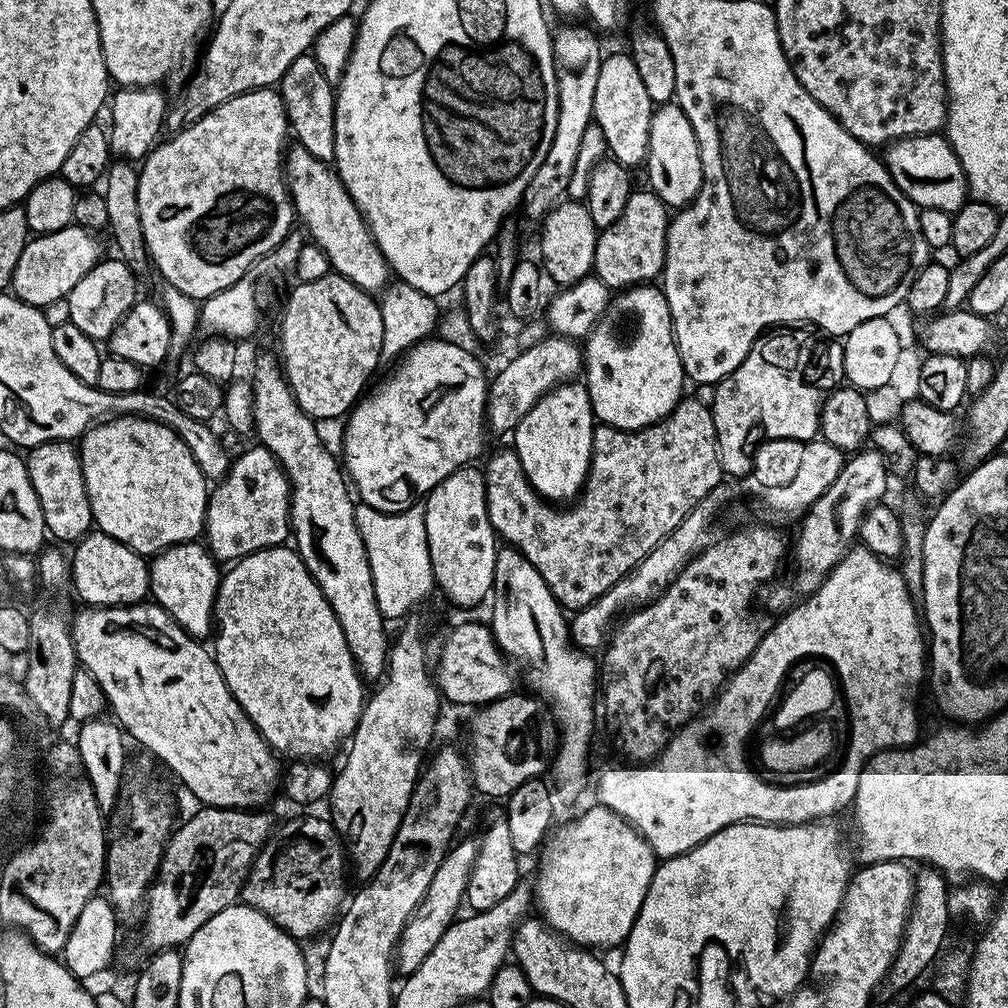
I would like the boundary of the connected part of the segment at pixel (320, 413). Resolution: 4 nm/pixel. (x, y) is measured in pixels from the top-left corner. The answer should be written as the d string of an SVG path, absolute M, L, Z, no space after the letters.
M327 274L317 281L297 283L280 316L280 352L284 377L300 409L317 422L336 420L352 411L369 387L372 371L382 364L382 314L379 303L344 276Z

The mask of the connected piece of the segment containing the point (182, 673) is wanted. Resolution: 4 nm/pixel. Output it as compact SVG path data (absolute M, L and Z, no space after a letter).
M141 602L138 604L118 604L110 608L102 608L99 606L84 606L81 607L81 609L81 612L78 613L77 616L75 613L75 615L73 615L70 620L73 646L74 650L76 651L76 659L78 661L79 667L83 669L83 671L89 672L90 674L94 674L94 678L98 682L98 686L102 686L102 690L104 691L104 699L106 701L107 707L110 709L111 715L114 717L116 723L120 725L121 729L123 729L123 731L127 733L127 735L131 737L131 739L133 736L133 738L136 739L142 747L148 748L149 754L152 756L157 756L157 758L160 759L161 762L164 763L165 766L168 767L174 775L180 776L181 782L184 783L186 787L188 787L189 794L192 795L194 799L200 800L196 802L199 802L201 805L210 808L243 808L245 810L256 810L259 809L261 806L264 806L264 803L266 803L267 800L275 794L276 788L278 792L278 785L281 783L282 780L282 768L280 772L279 764L279 762L281 763L281 761L278 759L277 753L273 752L272 747L269 744L267 744L265 740L262 738L262 734L259 732L259 730L255 728L253 724L250 722L250 718L242 710L242 706L238 706L238 702L234 698L234 694L230 694L230 690L226 686L226 682L222 678L222 674L220 673L220 671L218 670L218 666L216 665L215 655L213 655L213 653L209 651L209 649L207 652L207 650L204 649L202 645L200 645L203 643L201 643L201 641L197 639L197 637L189 634L189 632L186 631L186 629L184 629L183 626L180 625L180 623L178 623L178 621L176 621L174 617L171 616L171 614L165 608L160 607L160 605L155 602Z

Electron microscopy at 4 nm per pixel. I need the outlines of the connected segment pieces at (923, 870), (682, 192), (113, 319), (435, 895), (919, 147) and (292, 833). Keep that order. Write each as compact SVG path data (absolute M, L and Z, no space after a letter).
M931 866L921 867L916 875L915 898L912 900L911 914L908 915L907 930L904 931L900 950L896 955L895 962L879 991L879 999L888 1000L894 994L912 985L929 966L937 961L945 947L944 940L948 934L952 919L949 914L949 891L947 879L943 873Z
M675 102L661 104L652 113L650 122L650 142L646 157L648 168L647 187L669 209L684 208L698 194L702 186L702 158L700 143L696 140L694 126L690 126L690 118Z
M119 258L101 259L100 263L95 264L90 271L82 274L78 286L70 290L66 298L67 319L74 326L78 326L78 330L82 330L82 334L86 334L91 340L107 341L118 326L118 322L132 309L132 305L138 299L136 280L138 280L137 273L130 271L123 260Z
M457 839L449 847L448 853L440 863L439 870L434 874L434 882L430 882L430 890L426 890L422 902L414 910L414 914L402 930L394 957L395 967L399 971L401 968L401 973L407 974L418 970L418 966L422 966L426 954L430 954L430 950L434 950L434 946L438 946L438 938L442 938L442 934L446 934L446 930L452 925L453 920L461 915L460 904L462 908L465 903L464 895L466 886L470 882L470 874L474 870L478 844L477 841L459 840Z
M947 135L907 136L893 140L883 149L882 159L894 186L898 186L917 209L945 208L955 214L969 199L962 162L958 162L958 154L954 154Z
M300 816L297 820L288 820L273 831L264 847L256 853L256 860L240 891L240 900L266 914L266 918L287 936L305 942L323 924L331 925L337 919L346 900L344 864L346 868L344 842L331 819Z

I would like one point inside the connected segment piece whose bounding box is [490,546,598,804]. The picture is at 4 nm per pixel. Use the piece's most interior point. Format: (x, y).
(528, 623)

